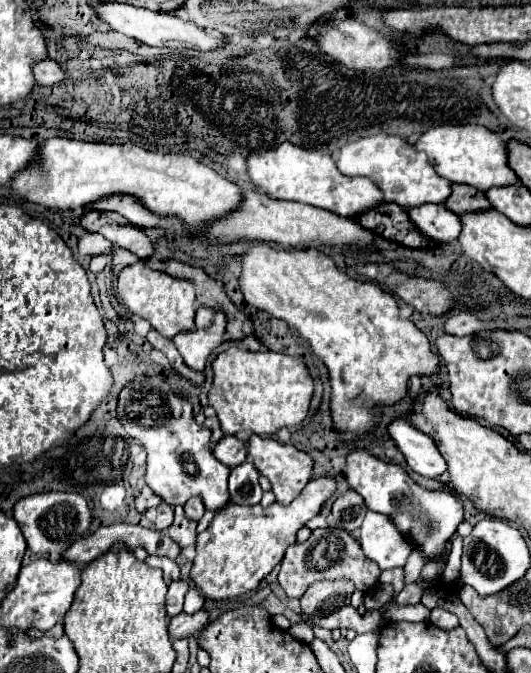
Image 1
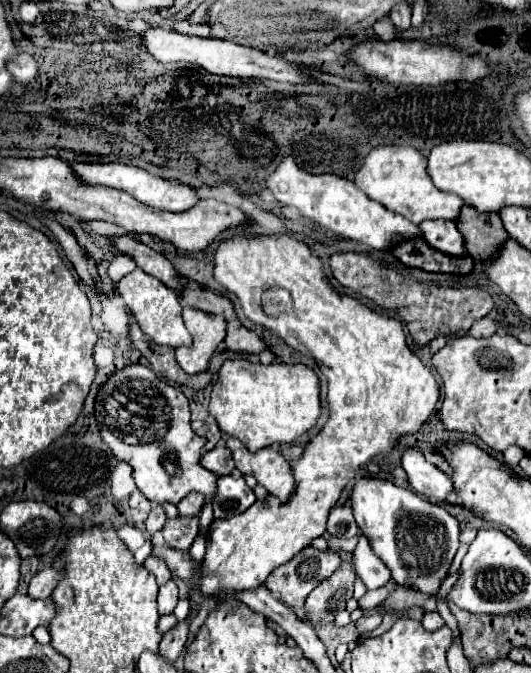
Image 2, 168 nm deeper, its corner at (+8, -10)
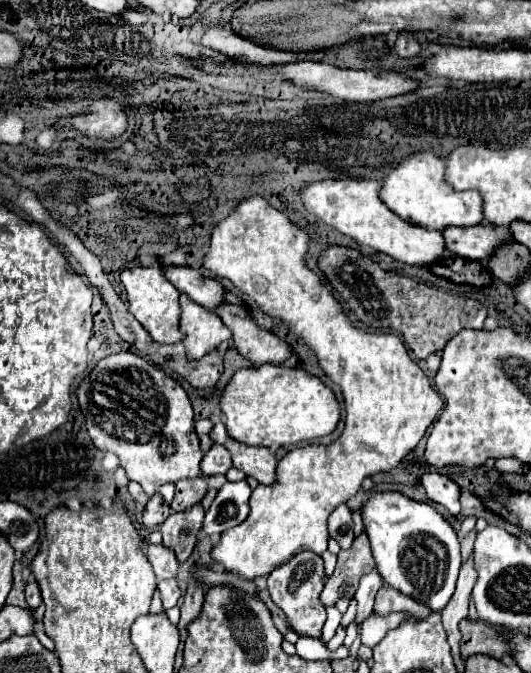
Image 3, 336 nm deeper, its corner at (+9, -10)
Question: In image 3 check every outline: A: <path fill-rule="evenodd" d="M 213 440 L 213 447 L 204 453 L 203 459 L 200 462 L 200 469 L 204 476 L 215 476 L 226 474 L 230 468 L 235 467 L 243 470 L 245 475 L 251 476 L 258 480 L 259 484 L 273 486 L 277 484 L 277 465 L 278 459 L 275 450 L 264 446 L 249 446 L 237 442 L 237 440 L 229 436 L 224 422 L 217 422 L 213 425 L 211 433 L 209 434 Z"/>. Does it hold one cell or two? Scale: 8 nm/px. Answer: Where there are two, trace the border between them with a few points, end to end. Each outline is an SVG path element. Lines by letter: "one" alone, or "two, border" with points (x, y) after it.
A: two, border (214, 443), (220, 443), (228, 451), (233, 466)

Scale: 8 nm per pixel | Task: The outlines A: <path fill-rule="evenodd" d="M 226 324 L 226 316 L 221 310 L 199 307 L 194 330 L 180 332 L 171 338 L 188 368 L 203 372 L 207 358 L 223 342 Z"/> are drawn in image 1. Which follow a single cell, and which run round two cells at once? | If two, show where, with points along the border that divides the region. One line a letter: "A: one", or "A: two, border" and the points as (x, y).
A: one

